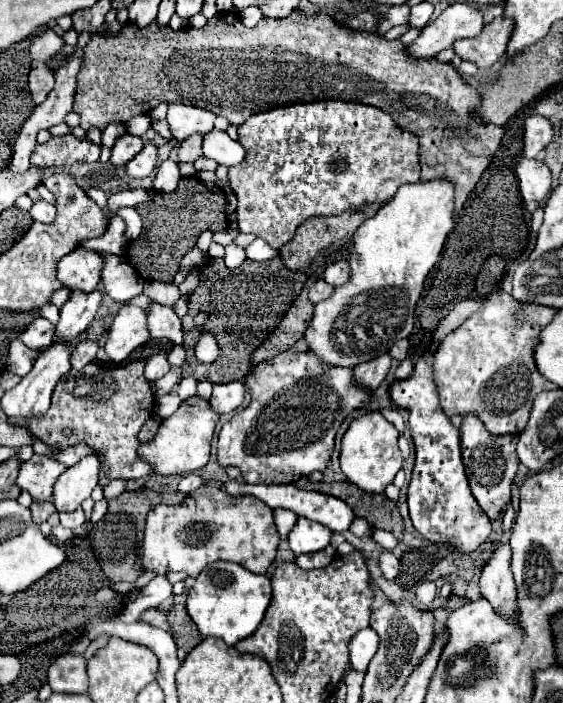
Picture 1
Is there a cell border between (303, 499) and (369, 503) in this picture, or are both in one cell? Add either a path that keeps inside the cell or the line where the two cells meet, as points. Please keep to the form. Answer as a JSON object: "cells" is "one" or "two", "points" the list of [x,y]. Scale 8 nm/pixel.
{"cells":"two","points":[[295,483],[301,489],[323,492],[336,496],[336,498],[341,498],[352,508],[355,516]]}

